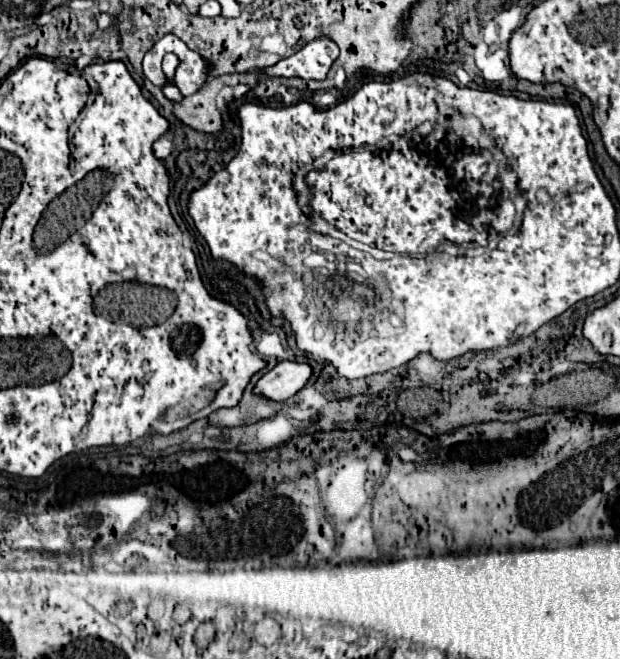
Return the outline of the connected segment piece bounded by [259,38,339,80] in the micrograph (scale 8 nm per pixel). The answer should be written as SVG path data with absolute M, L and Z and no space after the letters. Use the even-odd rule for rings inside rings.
M317 38L303 46L299 52L295 52L289 58L279 60L273 66L267 66L259 70L261 76L273 78L273 76L299 76L305 80L325 80L329 68L339 56L339 48L335 42L327 38Z

